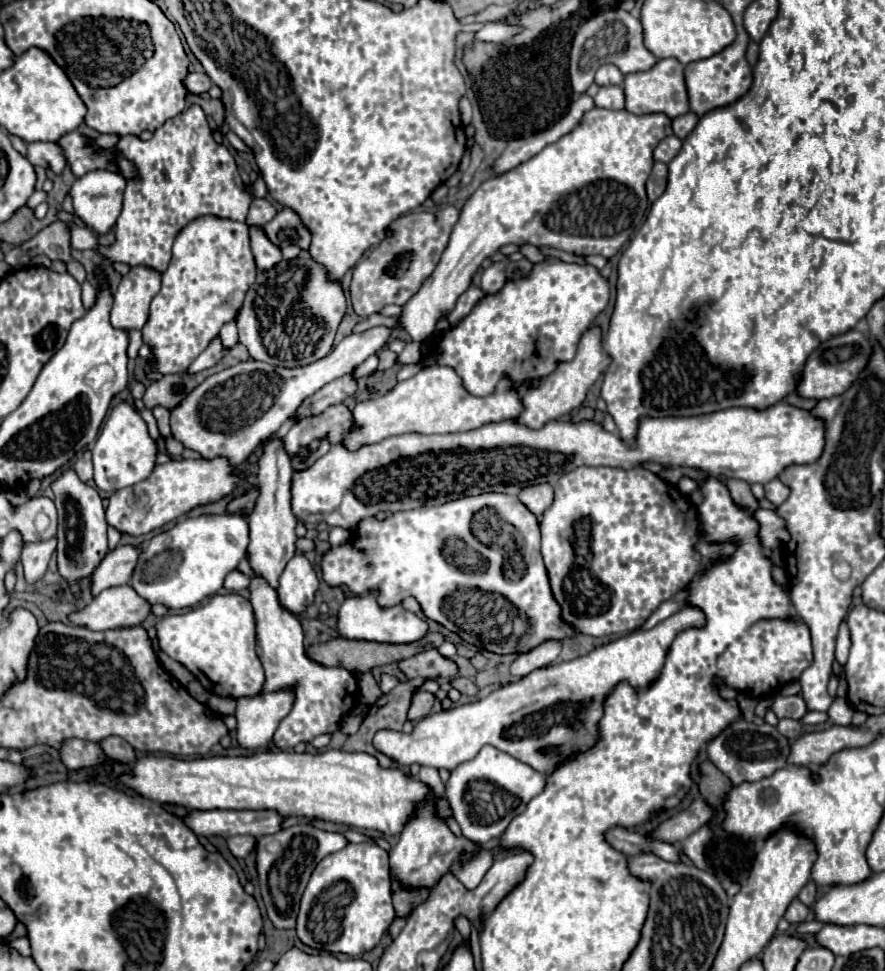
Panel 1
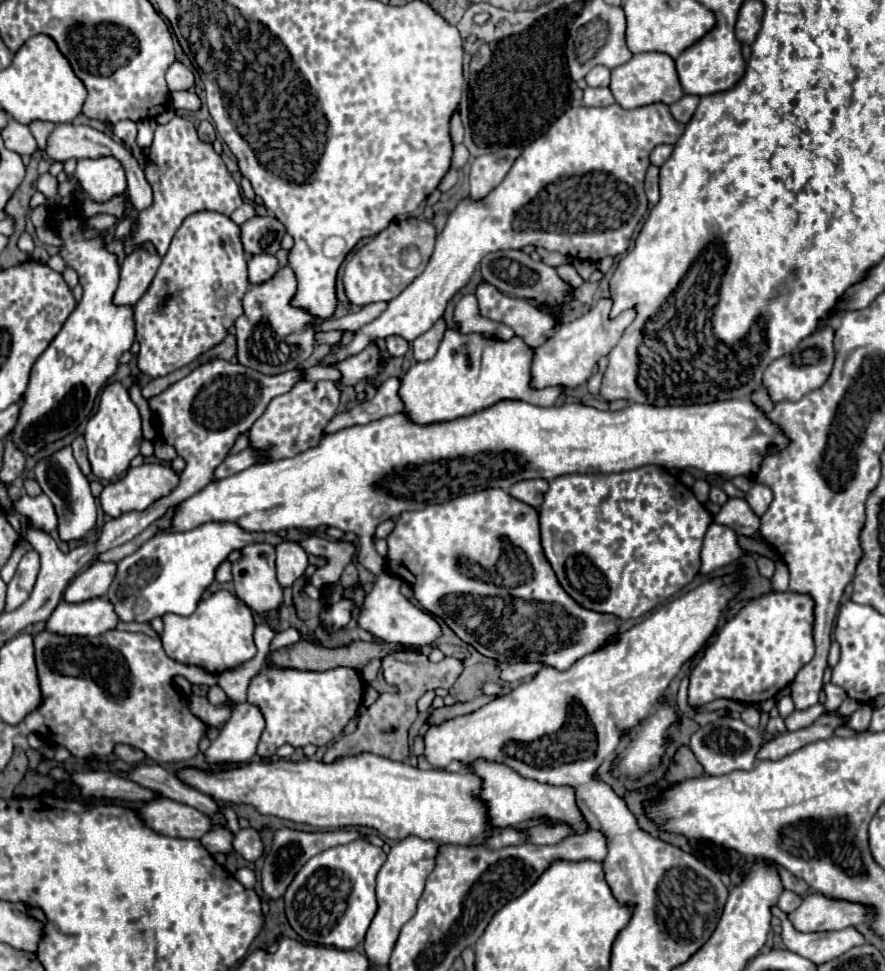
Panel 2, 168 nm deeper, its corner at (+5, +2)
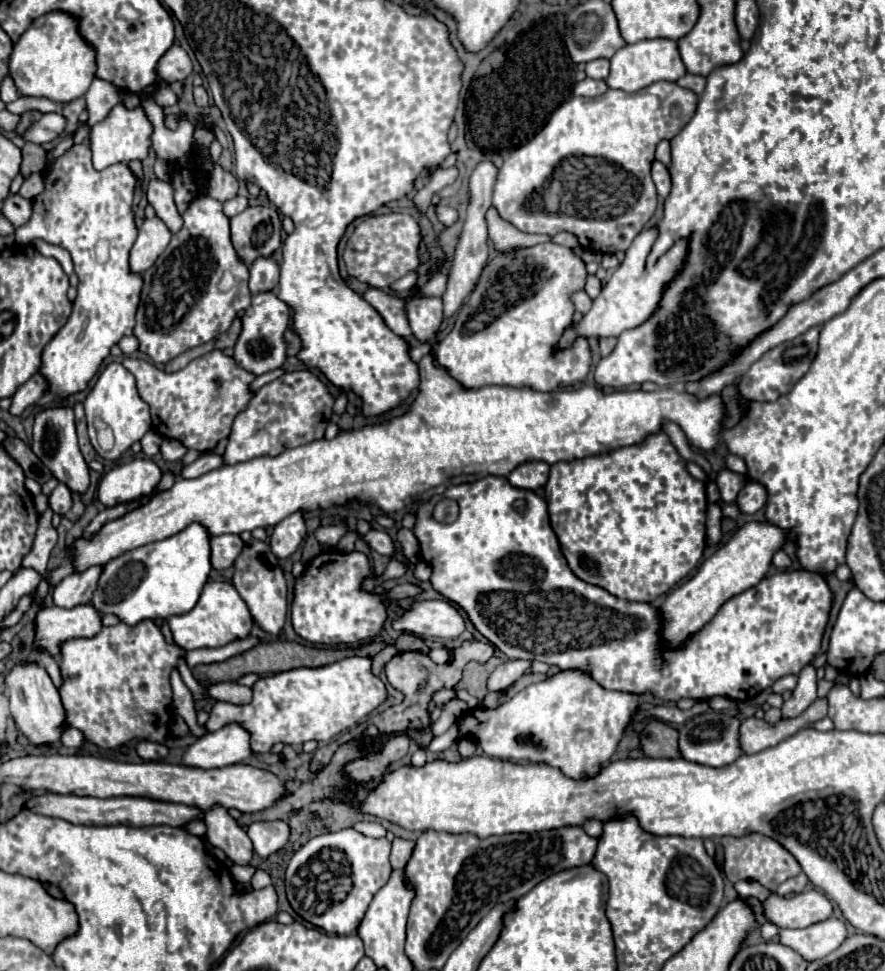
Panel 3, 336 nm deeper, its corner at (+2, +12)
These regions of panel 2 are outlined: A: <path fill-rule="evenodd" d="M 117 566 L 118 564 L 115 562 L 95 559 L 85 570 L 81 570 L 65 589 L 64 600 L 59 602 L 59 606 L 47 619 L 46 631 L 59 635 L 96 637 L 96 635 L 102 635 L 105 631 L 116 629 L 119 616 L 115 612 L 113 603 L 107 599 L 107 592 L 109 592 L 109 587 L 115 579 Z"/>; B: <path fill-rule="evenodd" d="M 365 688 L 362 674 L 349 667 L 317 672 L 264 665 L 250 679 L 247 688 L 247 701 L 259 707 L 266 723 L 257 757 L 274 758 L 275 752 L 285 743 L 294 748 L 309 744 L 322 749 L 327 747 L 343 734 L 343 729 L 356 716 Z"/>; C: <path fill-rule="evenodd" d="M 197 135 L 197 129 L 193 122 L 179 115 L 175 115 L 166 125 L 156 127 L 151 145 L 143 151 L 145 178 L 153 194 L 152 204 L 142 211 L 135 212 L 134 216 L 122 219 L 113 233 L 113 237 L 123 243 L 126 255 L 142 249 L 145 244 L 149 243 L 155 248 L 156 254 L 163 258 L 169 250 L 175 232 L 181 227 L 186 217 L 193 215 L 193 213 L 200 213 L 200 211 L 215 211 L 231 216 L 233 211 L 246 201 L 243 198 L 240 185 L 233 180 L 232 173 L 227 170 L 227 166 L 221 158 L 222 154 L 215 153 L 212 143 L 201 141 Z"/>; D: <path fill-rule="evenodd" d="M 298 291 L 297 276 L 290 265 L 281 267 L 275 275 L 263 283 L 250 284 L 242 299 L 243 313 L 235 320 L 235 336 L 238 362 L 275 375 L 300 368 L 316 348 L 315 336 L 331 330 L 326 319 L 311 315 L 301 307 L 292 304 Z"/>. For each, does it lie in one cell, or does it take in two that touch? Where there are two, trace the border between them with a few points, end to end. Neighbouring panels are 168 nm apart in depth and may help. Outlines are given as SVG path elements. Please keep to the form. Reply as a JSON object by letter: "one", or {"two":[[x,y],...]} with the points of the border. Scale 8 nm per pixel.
{"A":{"two":[[106,596],[94,596],[79,602],[64,600]]},"B":"one","C":"one","D":"one"}

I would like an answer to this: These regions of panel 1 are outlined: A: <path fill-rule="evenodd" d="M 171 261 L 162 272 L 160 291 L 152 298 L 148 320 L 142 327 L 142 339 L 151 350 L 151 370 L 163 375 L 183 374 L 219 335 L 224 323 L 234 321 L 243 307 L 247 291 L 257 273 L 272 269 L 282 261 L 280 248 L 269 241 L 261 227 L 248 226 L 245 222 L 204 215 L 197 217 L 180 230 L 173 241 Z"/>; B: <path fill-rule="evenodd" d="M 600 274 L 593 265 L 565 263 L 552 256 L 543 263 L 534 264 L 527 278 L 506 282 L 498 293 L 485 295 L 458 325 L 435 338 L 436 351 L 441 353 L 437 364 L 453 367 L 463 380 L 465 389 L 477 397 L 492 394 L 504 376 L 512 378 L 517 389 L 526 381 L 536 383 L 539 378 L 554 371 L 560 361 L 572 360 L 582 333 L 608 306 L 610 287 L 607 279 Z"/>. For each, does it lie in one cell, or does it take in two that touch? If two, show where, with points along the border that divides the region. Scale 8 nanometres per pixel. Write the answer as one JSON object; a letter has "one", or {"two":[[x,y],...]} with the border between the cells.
{"A":{"two":[[249,226],[250,249],[257,272]]},"B":"one"}

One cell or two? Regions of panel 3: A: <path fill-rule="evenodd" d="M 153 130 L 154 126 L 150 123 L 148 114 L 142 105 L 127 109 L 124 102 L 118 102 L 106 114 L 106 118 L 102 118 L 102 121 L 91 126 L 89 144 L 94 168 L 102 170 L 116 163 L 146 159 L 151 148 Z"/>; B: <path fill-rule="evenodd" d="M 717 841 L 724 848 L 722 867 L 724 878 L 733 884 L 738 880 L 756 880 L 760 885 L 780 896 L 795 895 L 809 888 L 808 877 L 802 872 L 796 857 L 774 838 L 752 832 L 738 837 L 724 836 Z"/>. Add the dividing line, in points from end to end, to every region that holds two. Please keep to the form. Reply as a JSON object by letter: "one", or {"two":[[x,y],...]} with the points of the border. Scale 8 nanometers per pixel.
{"A":"one","B":{"two":[[801,872],[786,878],[775,891]]}}

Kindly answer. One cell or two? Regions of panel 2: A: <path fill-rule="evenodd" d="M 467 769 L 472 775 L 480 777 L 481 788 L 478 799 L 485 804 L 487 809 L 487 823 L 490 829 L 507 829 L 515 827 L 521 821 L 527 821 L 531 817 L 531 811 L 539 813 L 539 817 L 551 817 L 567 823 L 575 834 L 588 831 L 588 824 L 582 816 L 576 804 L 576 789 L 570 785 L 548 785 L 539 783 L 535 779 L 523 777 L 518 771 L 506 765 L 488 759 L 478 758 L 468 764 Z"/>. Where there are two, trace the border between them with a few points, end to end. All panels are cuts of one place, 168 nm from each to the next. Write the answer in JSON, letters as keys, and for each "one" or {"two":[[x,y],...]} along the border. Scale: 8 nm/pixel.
{"A":"one"}

